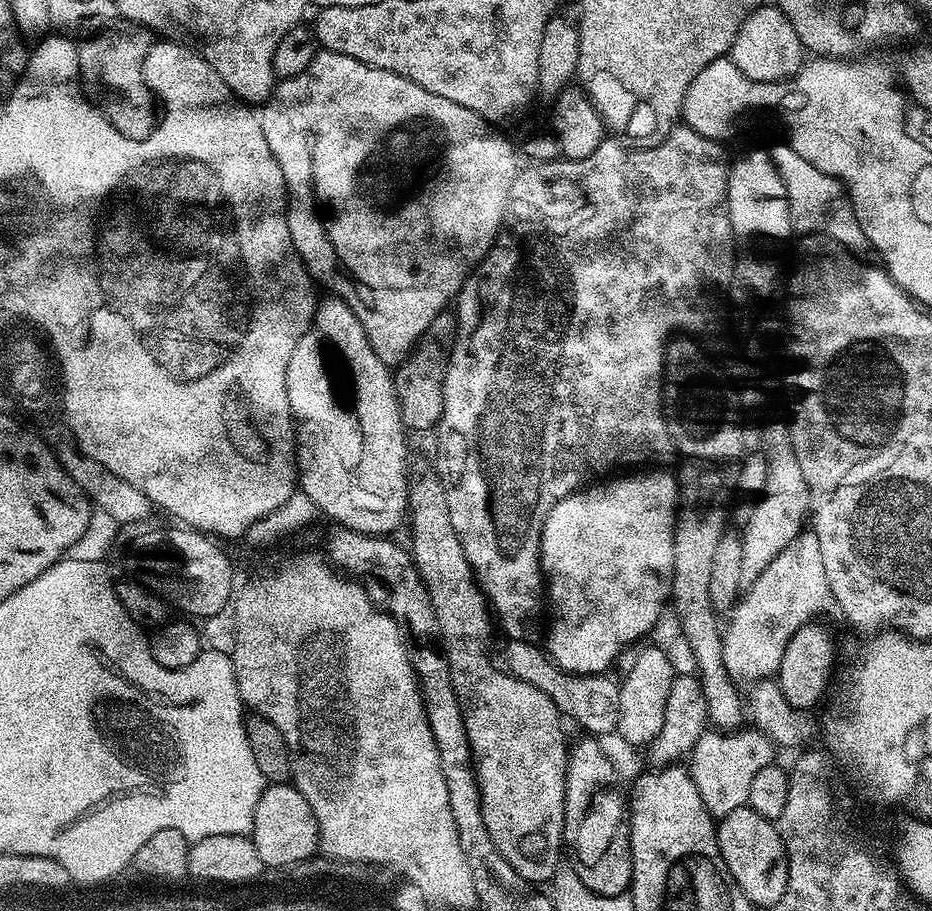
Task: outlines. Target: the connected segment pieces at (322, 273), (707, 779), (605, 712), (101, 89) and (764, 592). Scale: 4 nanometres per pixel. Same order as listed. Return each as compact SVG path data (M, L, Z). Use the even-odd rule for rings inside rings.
M323 50L317 51L302 74L281 79L273 88L271 98L259 109L258 115L262 134L266 134L266 143L270 145L270 154L274 154L282 170L290 238L300 260L308 269L309 277L354 310L358 322L362 322L362 330L366 330L366 338L374 354L378 354L384 364L399 366L409 352L427 337L428 327L434 318L438 318L438 314L455 301L464 281L469 279L476 265L492 249L504 223L510 186L514 186L518 171L516 152L511 142L500 133L503 131L474 114L474 110L466 110L466 106L458 106L458 102L450 102L450 98L430 94L430 90L422 90L422 86L390 70L366 66L366 62L358 62L358 58Z
M706 730L700 735L698 742L694 742L690 759L687 761L688 774L694 782L694 786L698 786L698 794L702 798L704 808L713 818L730 814L730 810L738 810L745 807L750 794L750 782L754 782L754 777L758 775L758 770L762 770L762 766L770 766L777 759L777 749L774 747L773 742L755 730L744 731Z
M508 640L498 656L498 663L505 672L522 682L530 682L538 690L545 692L556 703L556 709L565 717L585 728L585 733L596 738L605 738L620 727L620 684L611 675L577 676L565 674L553 662L543 647L528 640Z
M124 26L121 32L116 32L113 36L110 33L111 31L101 30L87 37L79 45L80 78L87 95L114 126L114 130L126 134L126 138L145 140L156 129L158 123L158 104L152 89L144 81L144 59L148 53L150 33L148 29L139 26Z
M805 530L766 566L766 570L755 581L747 585L746 591L727 613L728 625L725 623L722 628L722 658L733 681L755 682L775 677L780 671L786 642L790 642L793 634L802 625L809 623L815 617L812 615L822 611L831 600L832 591L826 582L826 570L822 566L822 549L818 546L818 538L815 532Z

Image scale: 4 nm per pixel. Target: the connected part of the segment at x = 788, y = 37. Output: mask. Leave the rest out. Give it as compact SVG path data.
M761 6L750 13L742 22L738 34L732 43L730 61L740 71L739 75L746 80L757 80L763 84L775 84L777 80L787 80L795 76L796 71L806 63L806 49L798 38L790 18L782 14L782 10L775 6Z

